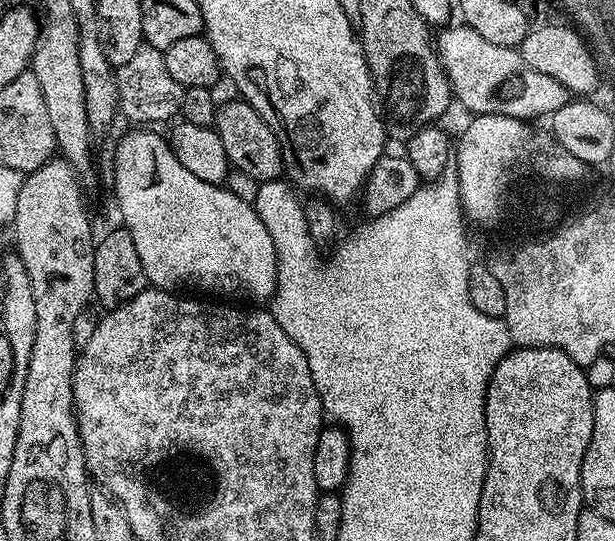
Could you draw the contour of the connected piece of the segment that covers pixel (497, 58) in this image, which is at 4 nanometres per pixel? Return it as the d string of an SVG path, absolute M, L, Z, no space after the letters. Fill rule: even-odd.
M454 25L439 30L440 38L435 38L434 48L452 86L453 98L461 101L469 109L469 114L510 115L531 122L532 117L551 118L558 107L566 107L566 103L573 100L573 93L562 87L558 79L550 79L550 75L534 71L534 67L522 59L519 48L498 47L498 43L482 39L482 35L469 25Z

